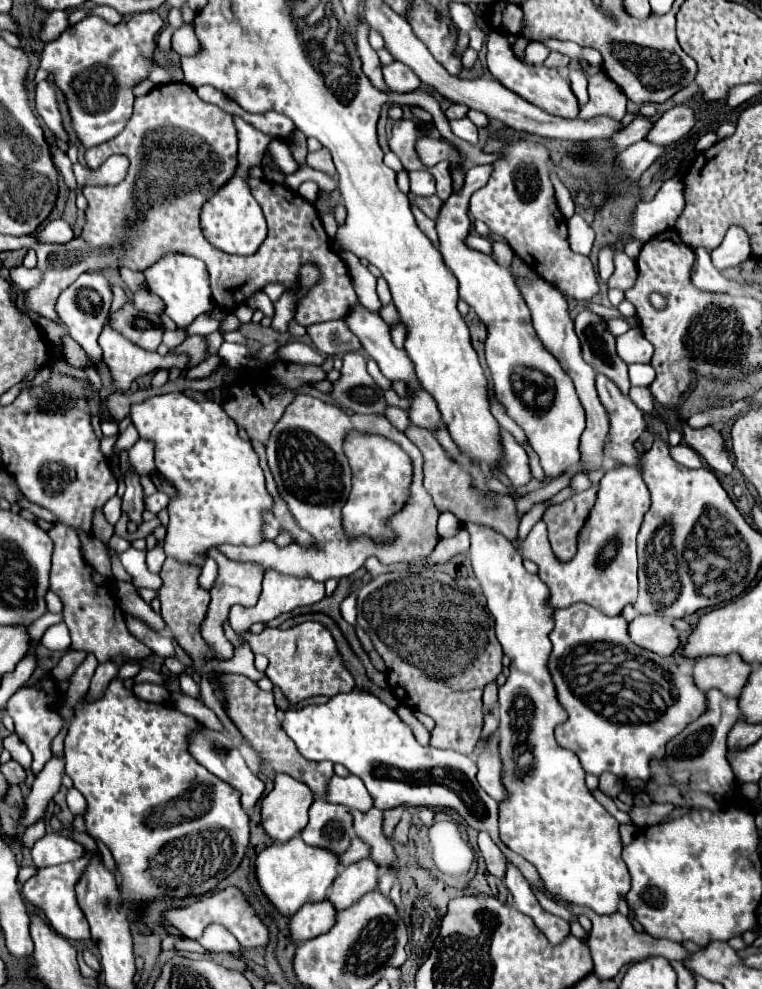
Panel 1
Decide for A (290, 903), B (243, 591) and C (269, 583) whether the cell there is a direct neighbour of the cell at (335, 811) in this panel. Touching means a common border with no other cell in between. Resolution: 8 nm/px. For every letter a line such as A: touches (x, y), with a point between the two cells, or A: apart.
A: touches (318, 846)
B: apart
C: apart

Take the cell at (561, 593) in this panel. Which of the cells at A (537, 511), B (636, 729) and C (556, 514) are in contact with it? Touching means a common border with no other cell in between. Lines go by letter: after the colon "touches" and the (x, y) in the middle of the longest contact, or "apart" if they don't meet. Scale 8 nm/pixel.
A: touches (531, 529)
B: touches (590, 605)
C: touches (577, 535)

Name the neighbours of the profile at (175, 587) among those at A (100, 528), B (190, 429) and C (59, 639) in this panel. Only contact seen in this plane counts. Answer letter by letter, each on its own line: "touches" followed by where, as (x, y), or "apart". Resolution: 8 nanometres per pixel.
A: apart
B: touches (183, 561)
C: apart

